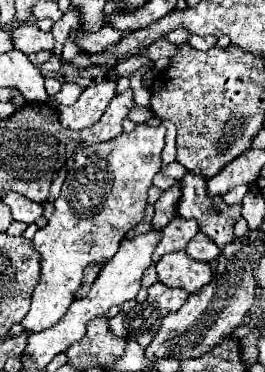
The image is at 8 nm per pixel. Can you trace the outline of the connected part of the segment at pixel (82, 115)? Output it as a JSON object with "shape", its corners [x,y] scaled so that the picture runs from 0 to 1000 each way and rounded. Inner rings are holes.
{"shape":[[[400,215],[362,242],[325,242],[268,285],[219,285],[219,309],[242,344],[309,349],[355,336],[392,306],[408,274],[438,253],[438,215]]]}

